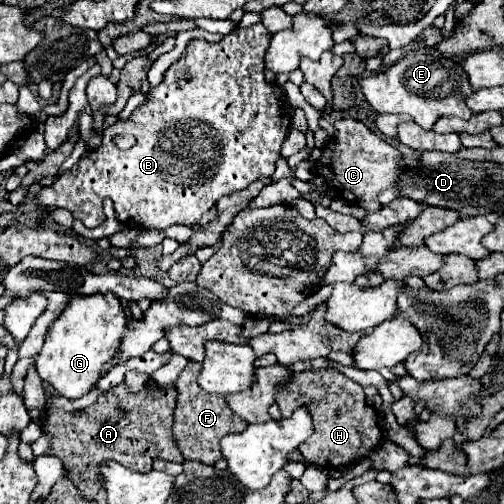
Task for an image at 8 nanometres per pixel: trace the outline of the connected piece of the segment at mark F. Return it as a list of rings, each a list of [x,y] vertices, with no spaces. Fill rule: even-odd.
[[[188,362],[188,366],[182,370],[182,374],[176,380],[178,390],[178,404],[174,412],[174,442],[178,450],[182,452],[184,460],[198,460],[202,464],[216,464],[222,458],[220,452],[220,440],[228,434],[244,432],[248,422],[244,418],[236,416],[230,408],[224,396],[220,394],[208,394],[198,384],[200,376],[200,362]]]

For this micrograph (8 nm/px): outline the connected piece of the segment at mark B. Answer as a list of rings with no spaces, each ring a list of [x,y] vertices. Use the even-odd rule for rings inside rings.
[[[262,22],[248,28],[238,28],[226,34],[220,42],[190,40],[182,58],[174,62],[160,86],[150,88],[148,104],[136,108],[128,120],[120,120],[104,130],[102,144],[92,152],[86,152],[80,162],[62,174],[52,186],[44,188],[36,202],[40,206],[68,208],[74,218],[82,220],[88,228],[100,226],[106,216],[102,210],[104,198],[114,202],[116,218],[122,224],[144,228],[168,228],[172,224],[196,224],[218,198],[244,190],[260,176],[272,176],[276,160],[280,158],[280,146],[290,132],[292,106],[288,104],[280,86],[264,80],[264,52],[270,44],[270,32]],[[132,134],[136,144],[130,150],[120,150],[114,144],[114,136]]]

